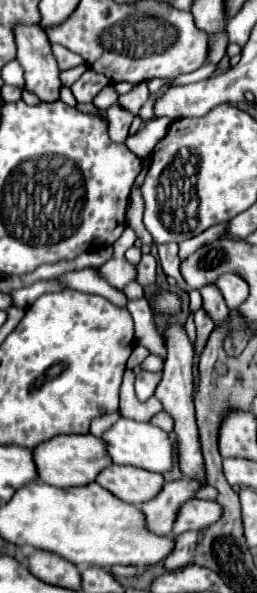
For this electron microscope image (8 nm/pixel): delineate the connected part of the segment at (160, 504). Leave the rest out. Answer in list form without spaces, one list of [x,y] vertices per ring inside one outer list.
[[[194,479],[172,481],[172,483],[166,483],[162,487],[162,491],[156,495],[156,499],[142,503],[140,511],[146,517],[148,531],[152,531],[156,535],[170,535],[178,507],[184,501],[192,499],[194,491],[200,487],[202,485]]]

